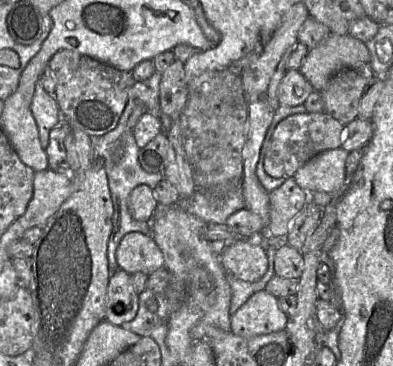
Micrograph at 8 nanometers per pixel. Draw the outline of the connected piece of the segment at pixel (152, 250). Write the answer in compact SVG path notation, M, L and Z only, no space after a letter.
M130 232L122 238L116 259L119 268L129 274L143 272L150 275L164 267L163 254L154 239L139 232Z

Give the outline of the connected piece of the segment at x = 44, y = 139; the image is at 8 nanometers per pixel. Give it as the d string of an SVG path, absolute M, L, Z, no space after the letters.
M40 79L35 85L31 112L38 127L41 147L45 151L49 144L50 131L62 122L62 114L54 95L45 91Z

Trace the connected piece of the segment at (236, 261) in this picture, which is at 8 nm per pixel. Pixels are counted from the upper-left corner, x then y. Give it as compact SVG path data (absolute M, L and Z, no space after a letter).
M238 239L226 246L220 261L228 273L246 282L258 281L268 269L266 246L260 240Z

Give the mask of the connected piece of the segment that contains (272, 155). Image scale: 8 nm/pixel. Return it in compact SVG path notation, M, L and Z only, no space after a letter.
M301 113L283 119L276 127L264 160L266 172L275 178L293 177L304 164L317 154L341 147L345 125L328 113Z

